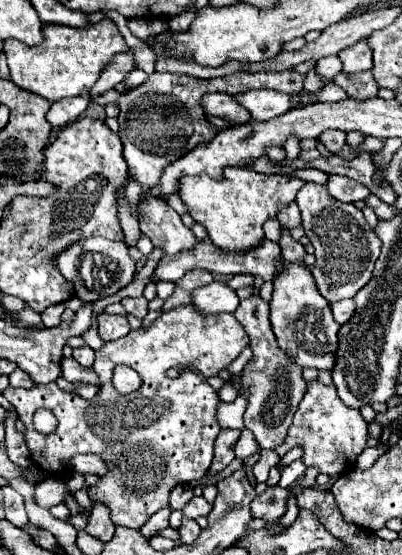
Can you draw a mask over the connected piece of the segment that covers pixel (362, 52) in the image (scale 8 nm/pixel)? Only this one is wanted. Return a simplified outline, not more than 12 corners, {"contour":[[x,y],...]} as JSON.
{"contour":[[365,40],[337,54],[345,74],[371,70],[371,48]]}

